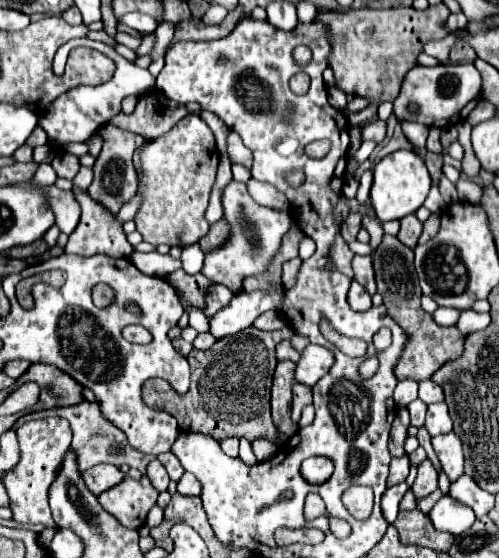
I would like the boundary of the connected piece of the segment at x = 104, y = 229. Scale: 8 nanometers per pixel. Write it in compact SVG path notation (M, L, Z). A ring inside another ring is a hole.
M72 189L76 201L82 207L82 217L76 227L76 231L70 235L68 245L64 247L66 253L76 253L76 255L110 255L110 257L130 257L132 255L132 245L126 239L126 233L122 229L122 223L116 219L114 213L110 213L104 205L94 201L86 191L82 189Z

